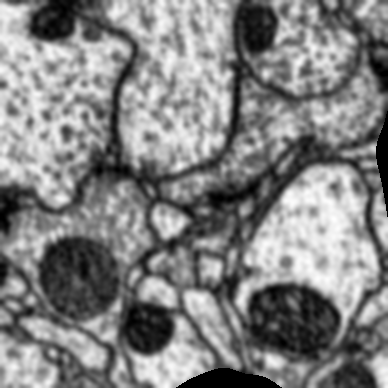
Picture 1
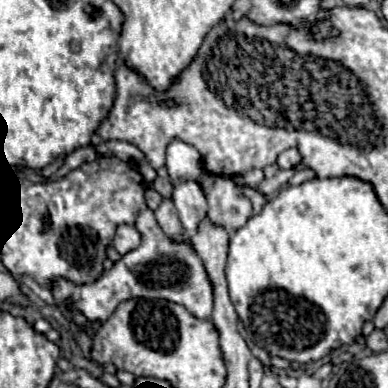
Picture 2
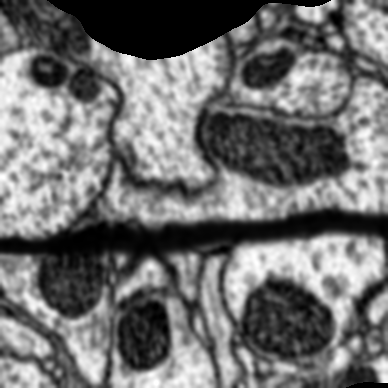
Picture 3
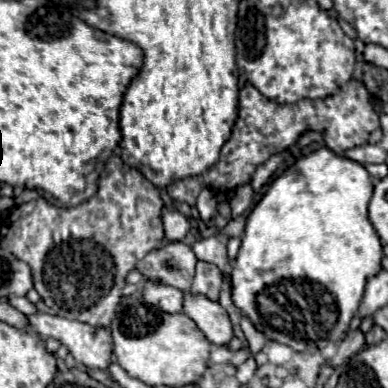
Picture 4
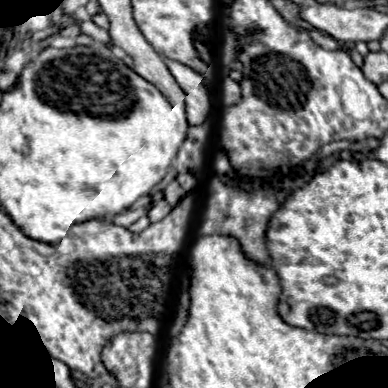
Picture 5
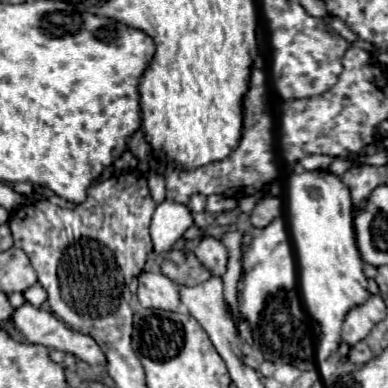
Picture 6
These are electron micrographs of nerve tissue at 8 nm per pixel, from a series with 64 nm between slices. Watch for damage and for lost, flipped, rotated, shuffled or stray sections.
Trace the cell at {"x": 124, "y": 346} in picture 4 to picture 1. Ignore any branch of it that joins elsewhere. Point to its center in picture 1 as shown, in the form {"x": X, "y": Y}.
{"x": 166, "y": 353}

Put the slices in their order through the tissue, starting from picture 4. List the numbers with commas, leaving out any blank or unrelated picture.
4, 1, 6, 3, 5, 2

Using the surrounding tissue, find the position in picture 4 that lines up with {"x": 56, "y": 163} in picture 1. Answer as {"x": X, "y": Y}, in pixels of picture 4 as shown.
{"x": 67, "y": 158}

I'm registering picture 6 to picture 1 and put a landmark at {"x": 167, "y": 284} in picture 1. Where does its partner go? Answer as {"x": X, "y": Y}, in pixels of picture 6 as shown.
{"x": 171, "y": 289}

